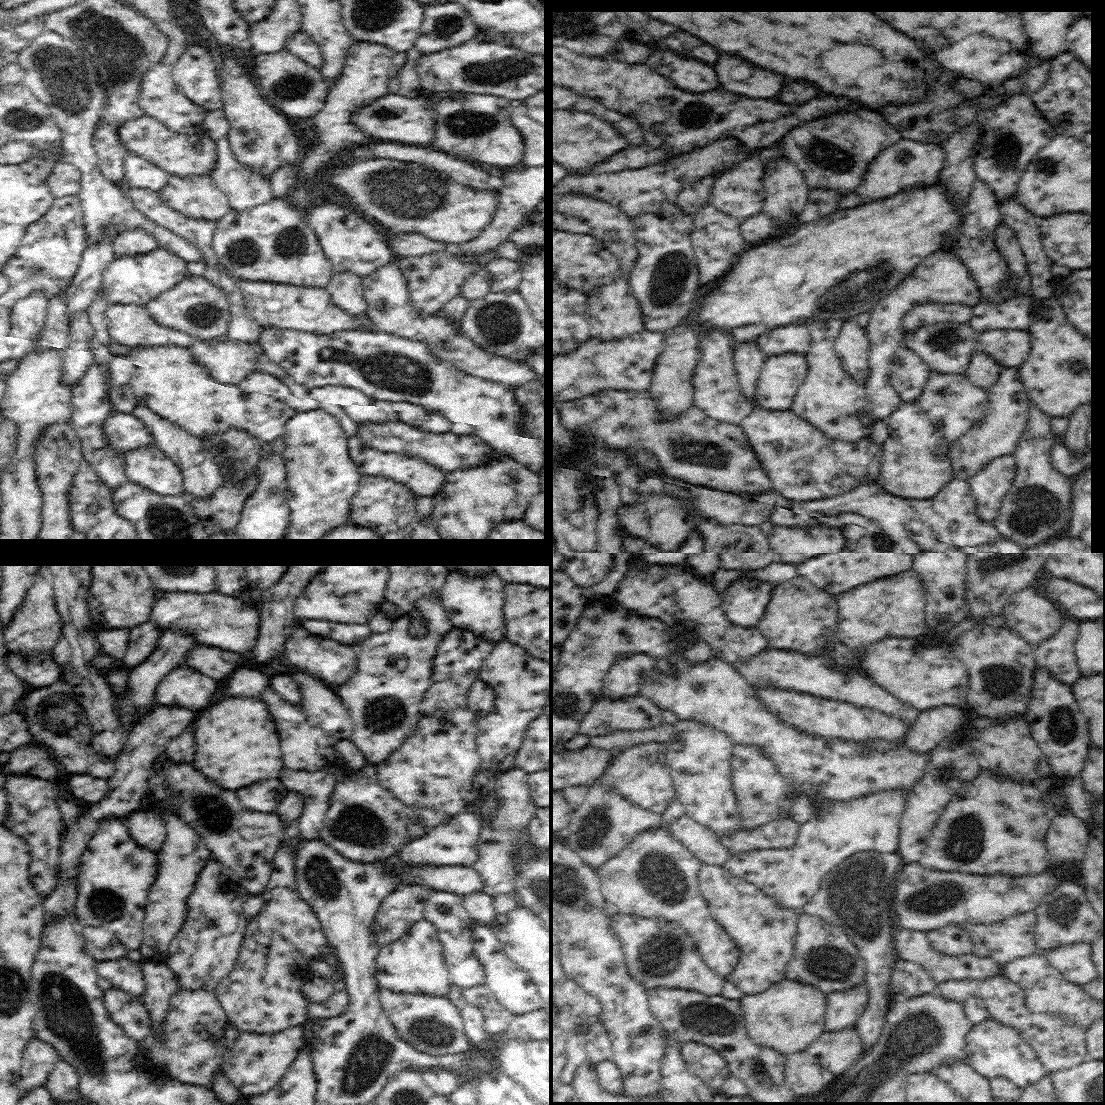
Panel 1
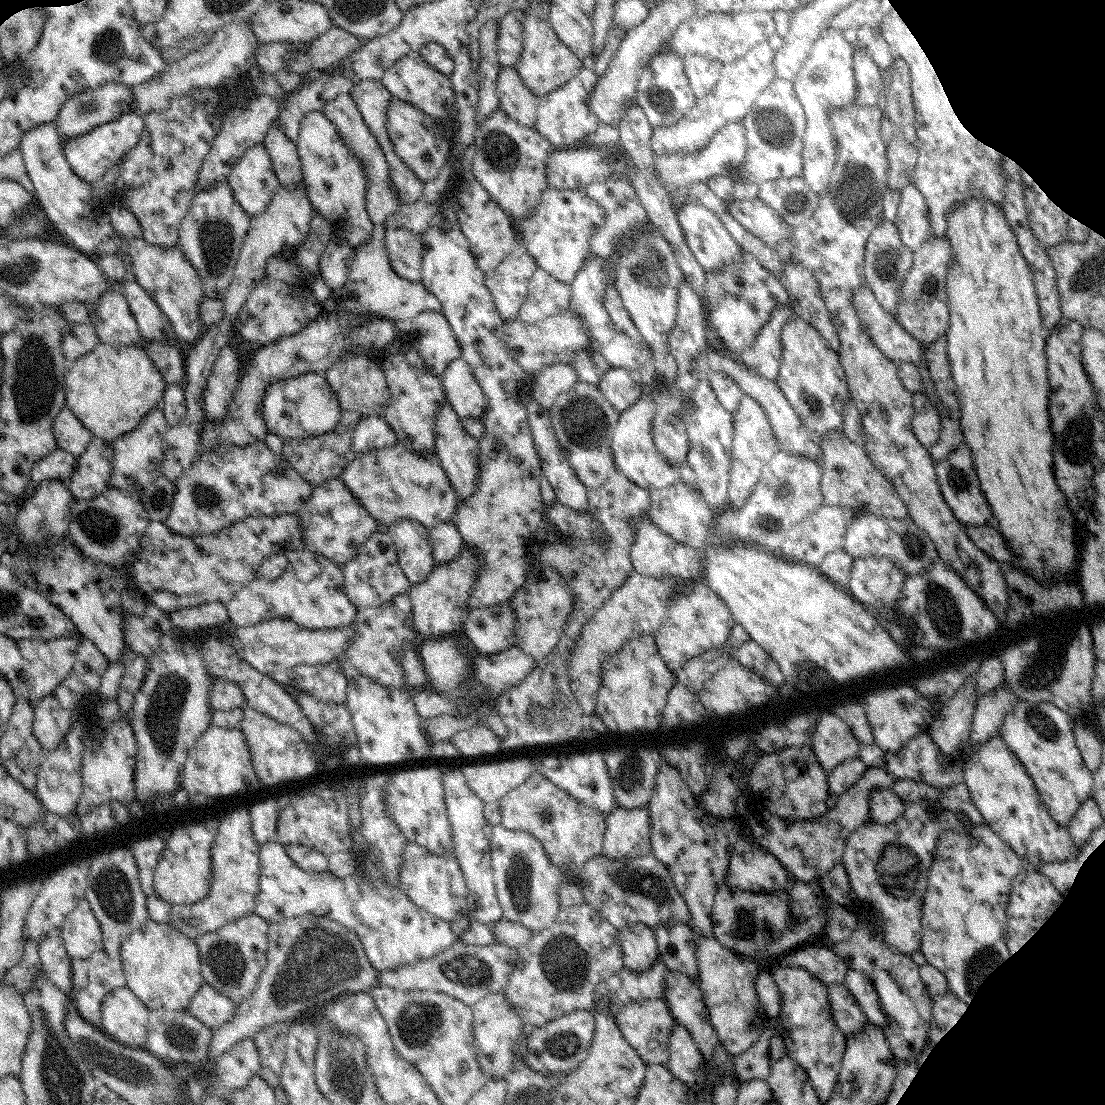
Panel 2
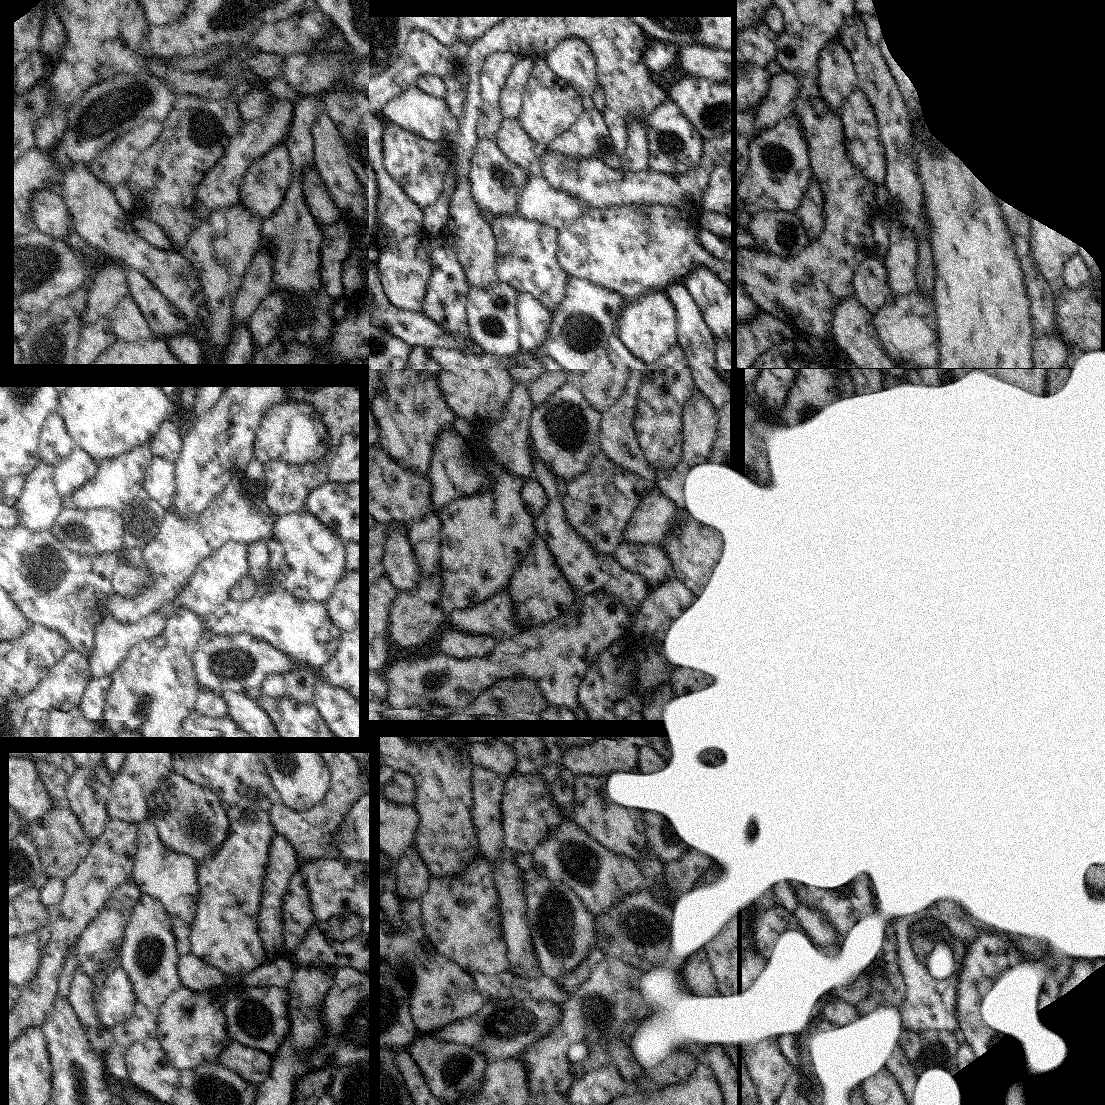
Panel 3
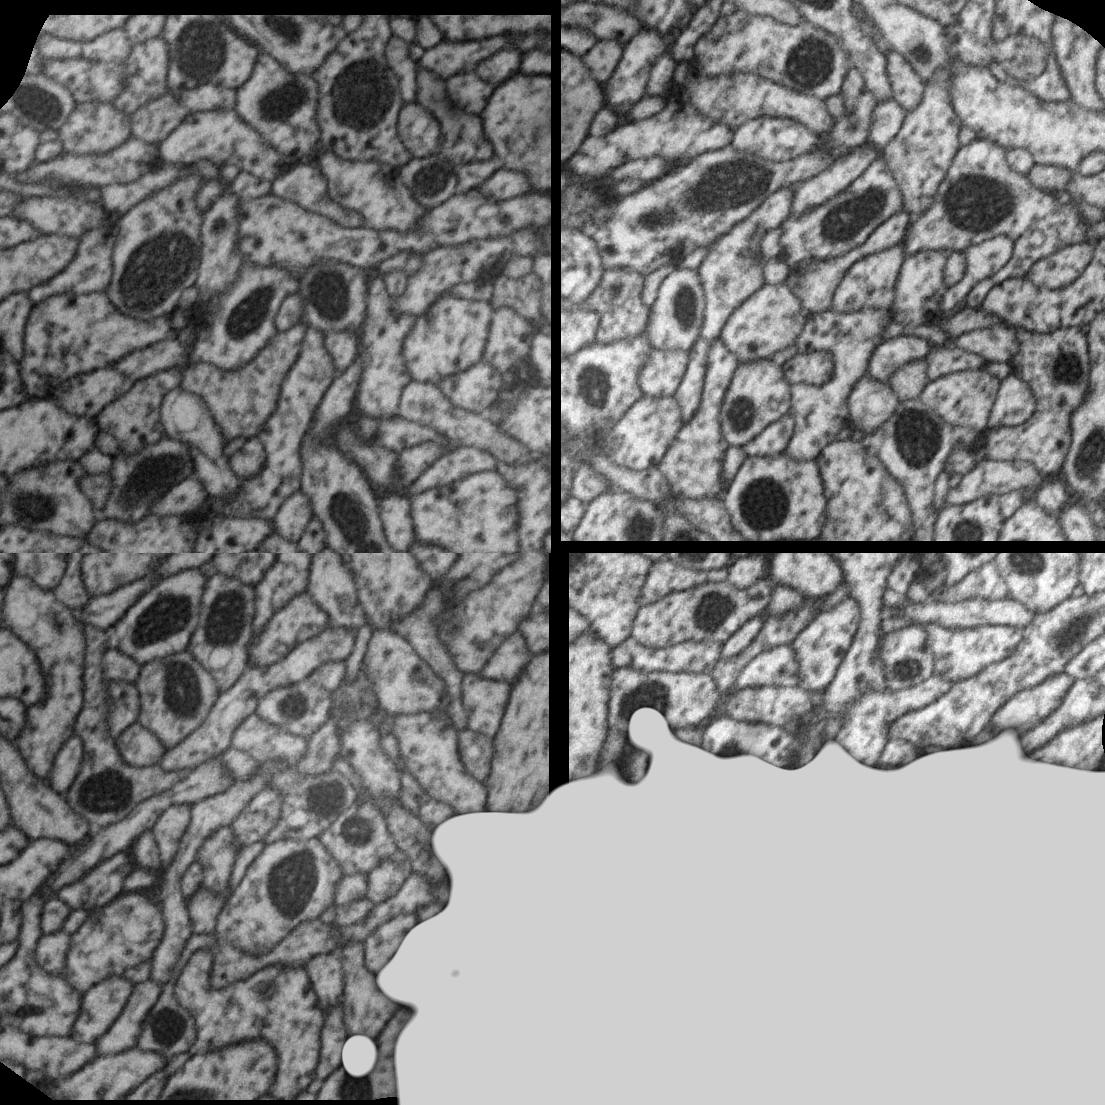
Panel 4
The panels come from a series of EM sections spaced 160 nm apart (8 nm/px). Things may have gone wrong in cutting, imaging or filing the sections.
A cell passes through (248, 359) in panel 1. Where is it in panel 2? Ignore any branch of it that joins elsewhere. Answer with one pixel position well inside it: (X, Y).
(382, 201)

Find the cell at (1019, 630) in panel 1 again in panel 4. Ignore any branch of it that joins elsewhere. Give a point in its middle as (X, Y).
(139, 747)

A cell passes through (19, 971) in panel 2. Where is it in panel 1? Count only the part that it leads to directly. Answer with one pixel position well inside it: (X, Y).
(920, 1034)

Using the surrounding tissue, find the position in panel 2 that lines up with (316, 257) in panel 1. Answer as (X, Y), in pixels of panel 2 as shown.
(538, 221)

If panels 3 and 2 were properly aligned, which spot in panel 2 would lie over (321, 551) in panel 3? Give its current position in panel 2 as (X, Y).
(338, 526)

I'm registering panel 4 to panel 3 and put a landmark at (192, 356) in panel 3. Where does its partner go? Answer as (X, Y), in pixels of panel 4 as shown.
(590, 131)

